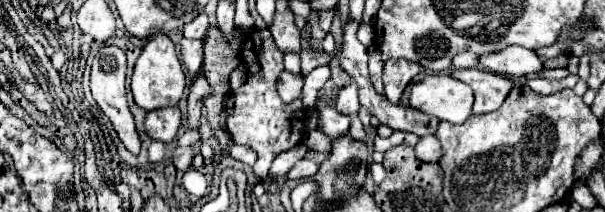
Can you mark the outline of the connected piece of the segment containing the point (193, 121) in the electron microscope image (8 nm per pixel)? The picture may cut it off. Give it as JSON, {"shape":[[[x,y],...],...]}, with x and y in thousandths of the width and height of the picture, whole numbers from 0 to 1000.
{"shape":[[[334,349],[321,368],[321,396],[311,453],[311,604],[317,623],[331,613],[331,509],[334,509],[334,476],[340,472],[347,443],[350,443],[350,415],[340,387],[340,368]]]}

